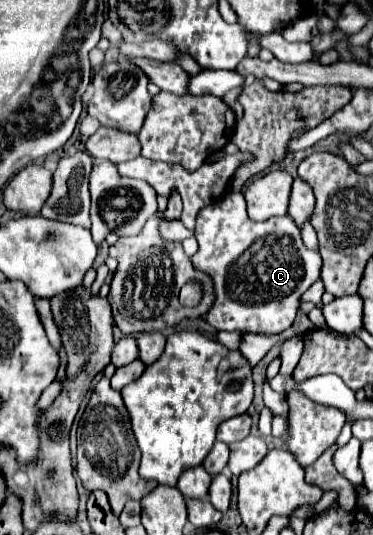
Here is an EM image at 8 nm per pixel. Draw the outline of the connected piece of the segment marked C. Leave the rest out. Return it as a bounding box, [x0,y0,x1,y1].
[192,193,322,337]

